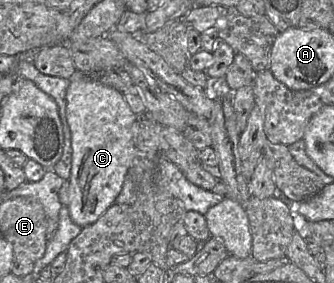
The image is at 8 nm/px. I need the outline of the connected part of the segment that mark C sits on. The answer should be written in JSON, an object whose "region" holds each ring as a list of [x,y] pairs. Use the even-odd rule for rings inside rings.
{"region":[[[76,70],[66,93],[66,117],[71,131],[72,167],[69,213],[81,227],[94,223],[122,190],[135,155],[132,126],[139,118],[127,104],[123,93],[88,78]]]}

